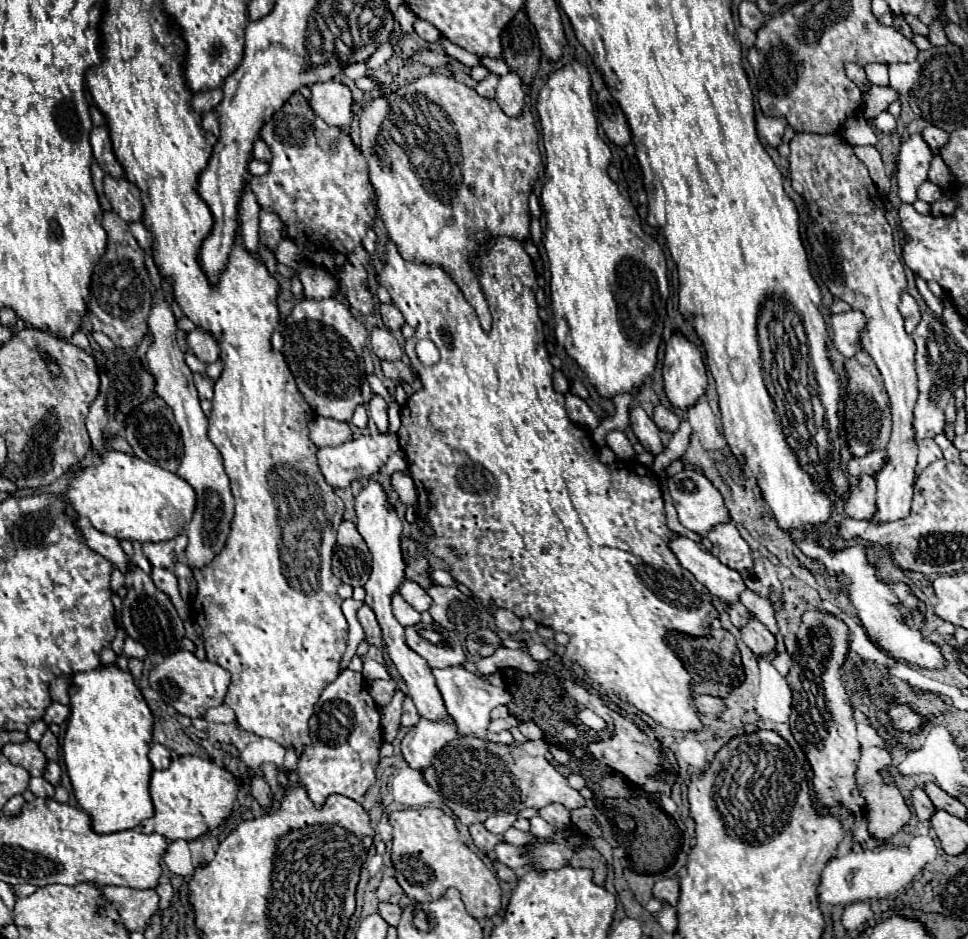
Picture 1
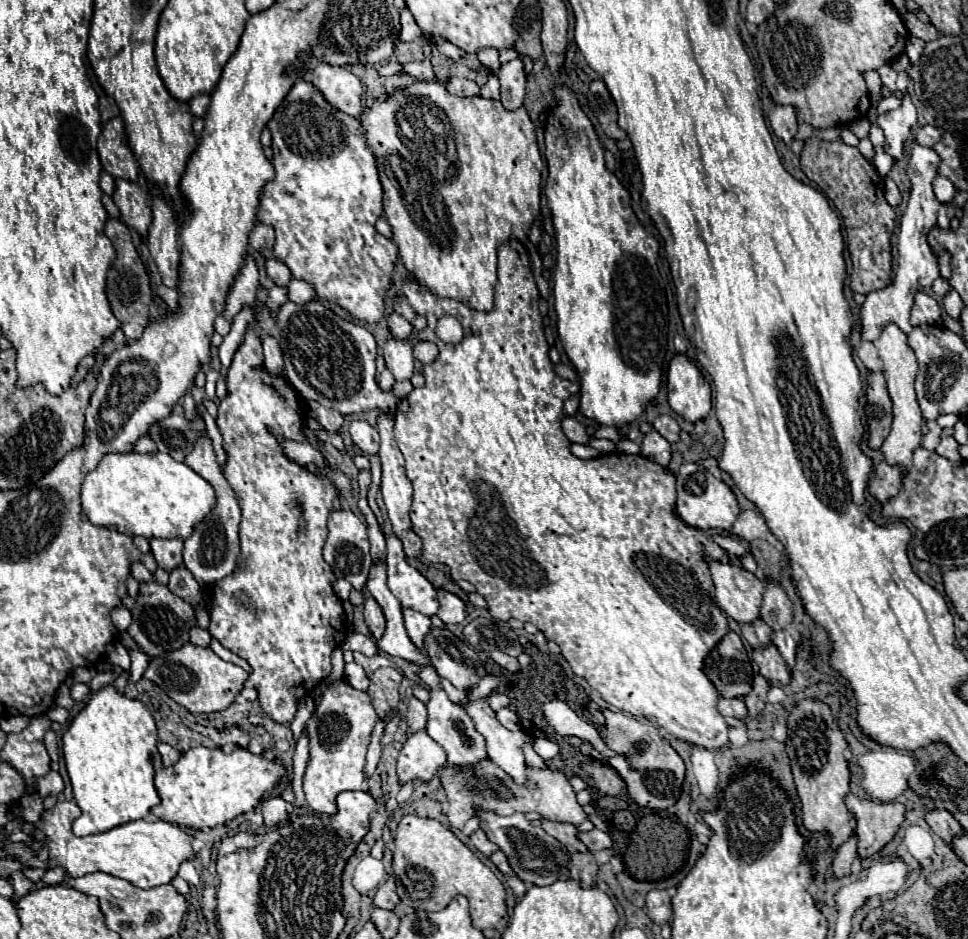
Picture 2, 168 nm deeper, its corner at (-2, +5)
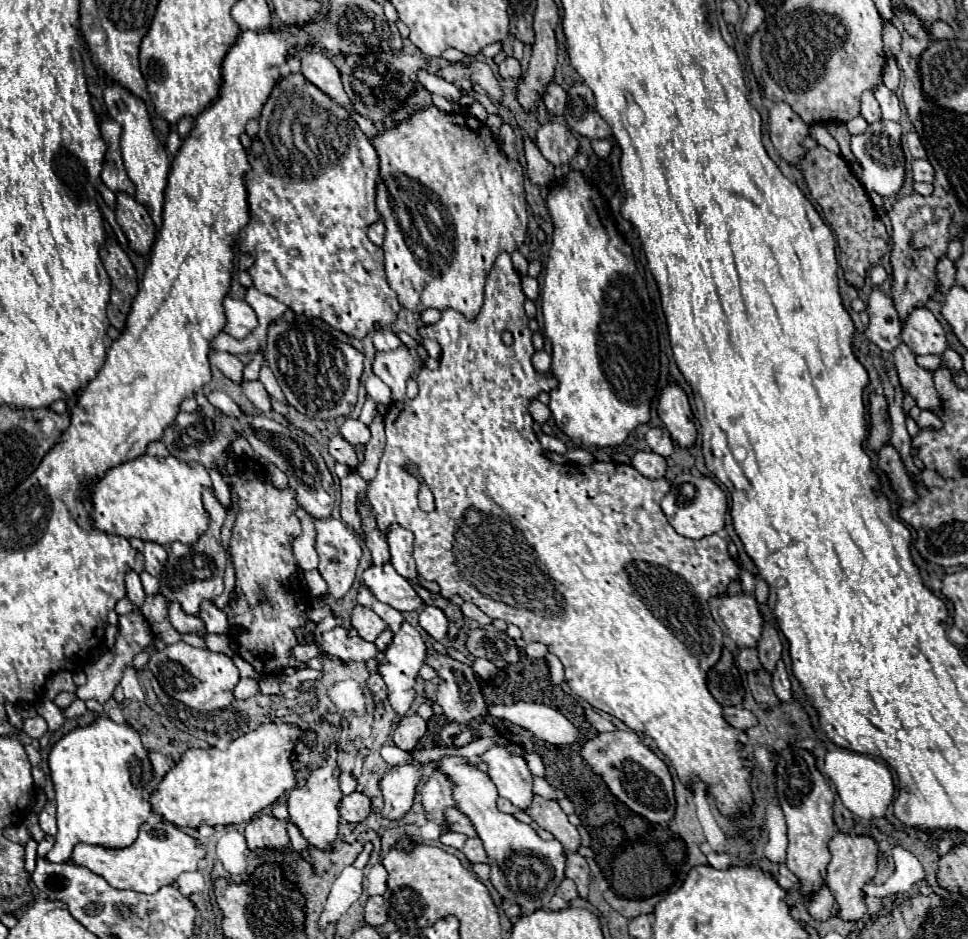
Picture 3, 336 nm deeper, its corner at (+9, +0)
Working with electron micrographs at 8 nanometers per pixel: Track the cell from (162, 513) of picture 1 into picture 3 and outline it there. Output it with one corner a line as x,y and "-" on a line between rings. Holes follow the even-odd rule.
141,455
109,469
103,479
91,485
91,519
99,531
127,539
139,537
141,541
153,541
163,547
169,547
173,541
195,545
209,527
209,515
203,507
203,489
207,487
213,489
211,477
199,463
187,463
173,455

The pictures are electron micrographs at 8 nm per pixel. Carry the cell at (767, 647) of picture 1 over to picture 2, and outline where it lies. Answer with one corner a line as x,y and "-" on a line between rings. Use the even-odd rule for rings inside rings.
774,644
754,648
754,660
760,666
760,674
766,676
768,682
780,682
780,684
790,682
786,660
782,658
780,650

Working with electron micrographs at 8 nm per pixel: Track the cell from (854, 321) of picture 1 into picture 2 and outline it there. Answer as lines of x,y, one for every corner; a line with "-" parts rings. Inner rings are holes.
918,142
912,144
912,154
910,154
910,160
906,166
906,174
910,178
912,188
910,188
906,210
900,218
900,236
898,236
900,264
898,264
898,270
896,270
892,284
884,290
870,292
866,296
866,302
860,308
860,338
862,340
876,340
880,336
882,328
890,322
898,324
906,334
910,334
912,332
910,310
912,310
914,294
924,286
932,286
932,282
940,276
938,260
926,242
926,234
936,224
936,212
940,208
940,202
936,200
936,196
932,192
932,180
938,174
936,172
938,164
940,164
940,158
932,148
920,146

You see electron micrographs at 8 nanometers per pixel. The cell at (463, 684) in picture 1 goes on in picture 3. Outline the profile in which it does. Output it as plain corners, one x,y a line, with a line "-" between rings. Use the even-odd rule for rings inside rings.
493,745
481,759
487,763
499,795
507,797
515,807
527,809
533,799
533,775
525,759
511,755
505,745

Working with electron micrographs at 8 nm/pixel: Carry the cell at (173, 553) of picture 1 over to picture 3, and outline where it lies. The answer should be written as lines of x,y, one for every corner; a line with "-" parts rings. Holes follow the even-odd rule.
145,543
145,571
151,573
153,577
159,577
163,565
167,563
167,549
161,547
159,543

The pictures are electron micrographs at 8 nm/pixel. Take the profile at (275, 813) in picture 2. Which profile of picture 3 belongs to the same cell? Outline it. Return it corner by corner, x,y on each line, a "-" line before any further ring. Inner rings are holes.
257,815
255,819
251,819
245,827
245,839
247,839
247,847
251,851
257,849
273,849
279,853
287,853
289,851
289,835
287,829
283,827
283,823
279,819
275,819
273,815

